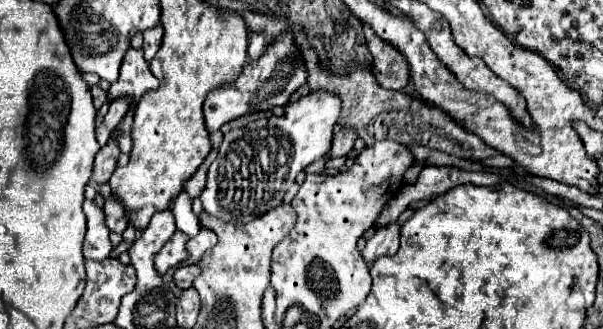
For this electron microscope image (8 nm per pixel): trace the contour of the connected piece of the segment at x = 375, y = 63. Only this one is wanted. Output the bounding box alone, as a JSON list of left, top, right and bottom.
[364,25,410,91]

